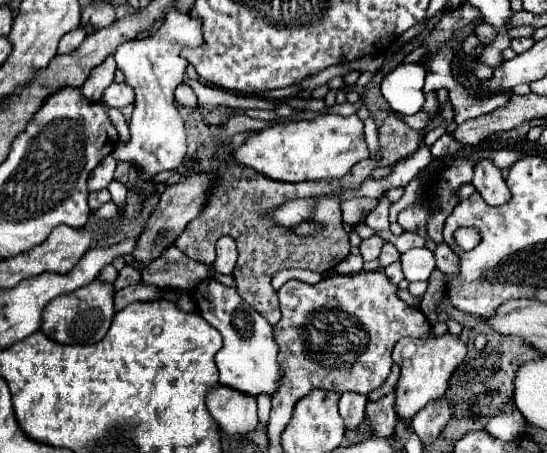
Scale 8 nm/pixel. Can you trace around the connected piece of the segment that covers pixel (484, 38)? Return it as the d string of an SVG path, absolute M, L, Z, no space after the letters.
M482 23L480 27L476 27L474 35L480 39L482 45L488 45L488 43L492 43L492 39L496 37L496 29L494 29L492 25L488 25L488 23Z

